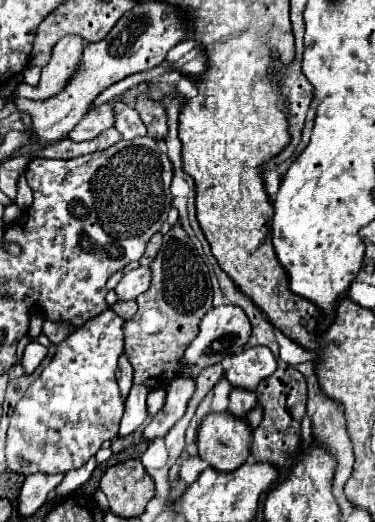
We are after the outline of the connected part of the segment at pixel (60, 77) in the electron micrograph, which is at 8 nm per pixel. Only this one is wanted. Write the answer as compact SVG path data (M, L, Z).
M74 33L62 37L54 45L49 62L42 67L38 87L34 87L34 91L16 91L16 95L30 99L54 97L78 71L82 61L82 51L84 51L84 39L80 35Z

